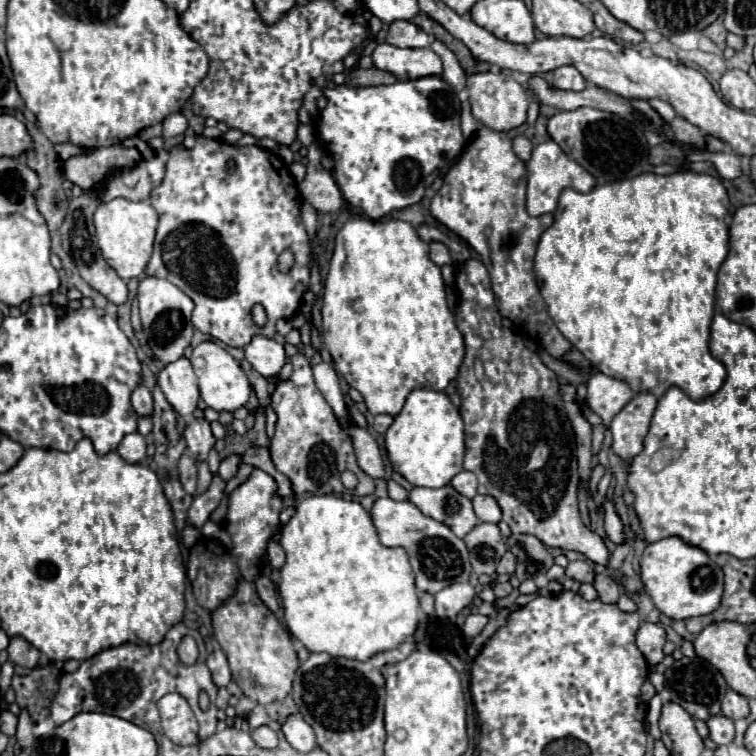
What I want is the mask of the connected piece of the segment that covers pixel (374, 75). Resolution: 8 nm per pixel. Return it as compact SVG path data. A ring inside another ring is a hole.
M357 68L355 72L347 74L349 86L381 86L381 84L393 84L393 82L397 82L397 78L391 72L383 72L377 68L371 68L371 70Z

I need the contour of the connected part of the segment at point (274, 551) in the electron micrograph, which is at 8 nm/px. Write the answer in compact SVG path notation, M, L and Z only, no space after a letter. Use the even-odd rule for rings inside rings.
M271 540L269 546L267 546L267 556L269 556L269 562L271 562L273 568L277 568L277 570L283 568L283 564L285 564L285 552L283 552L281 544L277 544L277 542Z

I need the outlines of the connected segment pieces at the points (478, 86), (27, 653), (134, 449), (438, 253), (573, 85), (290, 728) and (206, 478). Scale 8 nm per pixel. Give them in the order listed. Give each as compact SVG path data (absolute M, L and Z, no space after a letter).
M503 72L471 74L467 78L467 88L469 88L471 112L483 126L497 130L497 132L507 132L511 128L521 126L527 120L527 106L529 106L527 92L511 74L503 74Z
M15 636L9 640L9 646L7 646L7 654L9 654L9 660L21 668L27 668L31 670L33 666L39 664L39 658L41 658L41 652L31 646L25 638L21 636Z
M133 432L133 434L127 434L121 444L117 446L117 454L121 458L125 458L127 462L133 462L133 464L139 464L145 460L145 438L139 434L139 432Z
M431 242L431 244L429 244L429 250L431 250L431 260L433 260L437 266L451 264L451 254L449 254L449 250L447 250L445 244L441 244L441 242Z
M559 66L553 70L553 86L561 90L583 90L587 88L587 80L581 76L581 72L575 66Z
M293 714L289 716L289 720L283 724L283 734L287 738L287 742L299 750L299 752L311 752L317 742L315 742L315 734L313 734L313 728L299 716L299 714Z
M205 460L199 462L197 466L199 466L199 484L197 484L197 492L203 494L203 492L209 488L209 484L211 484L211 472L209 472L209 466L207 466Z

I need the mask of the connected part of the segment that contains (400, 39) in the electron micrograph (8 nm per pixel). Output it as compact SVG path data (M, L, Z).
M395 20L389 26L385 42L397 48L427 48L435 38L409 20Z

